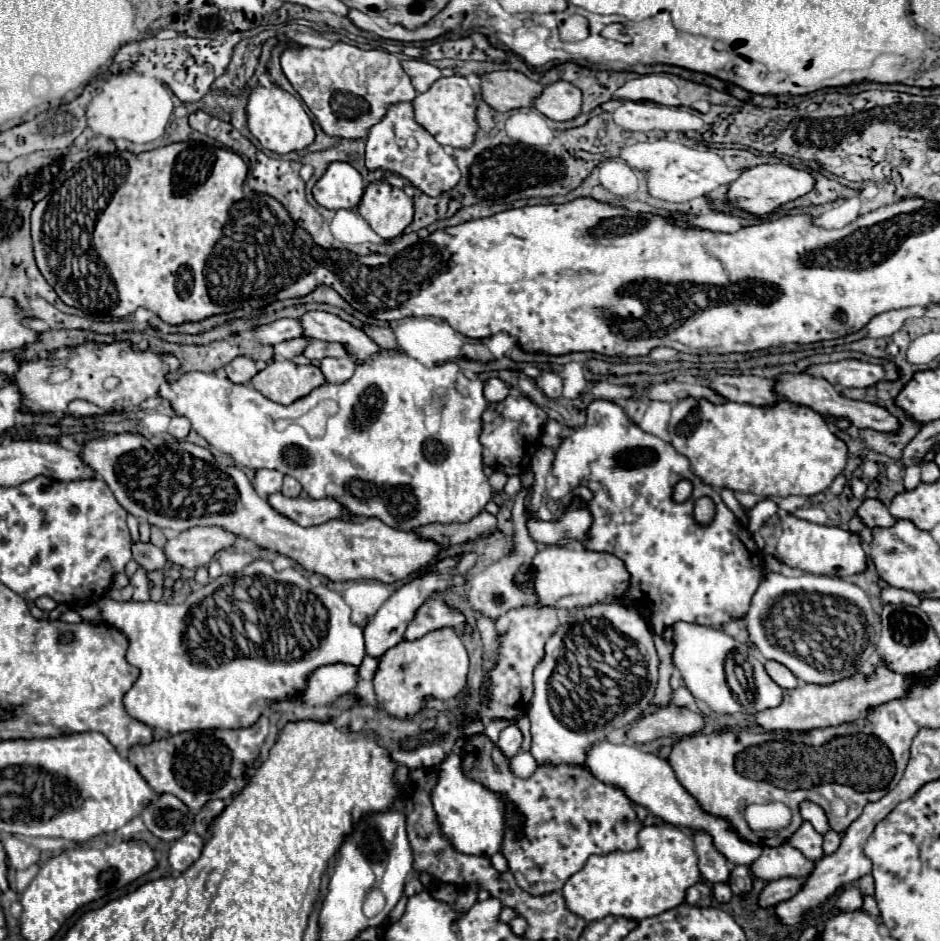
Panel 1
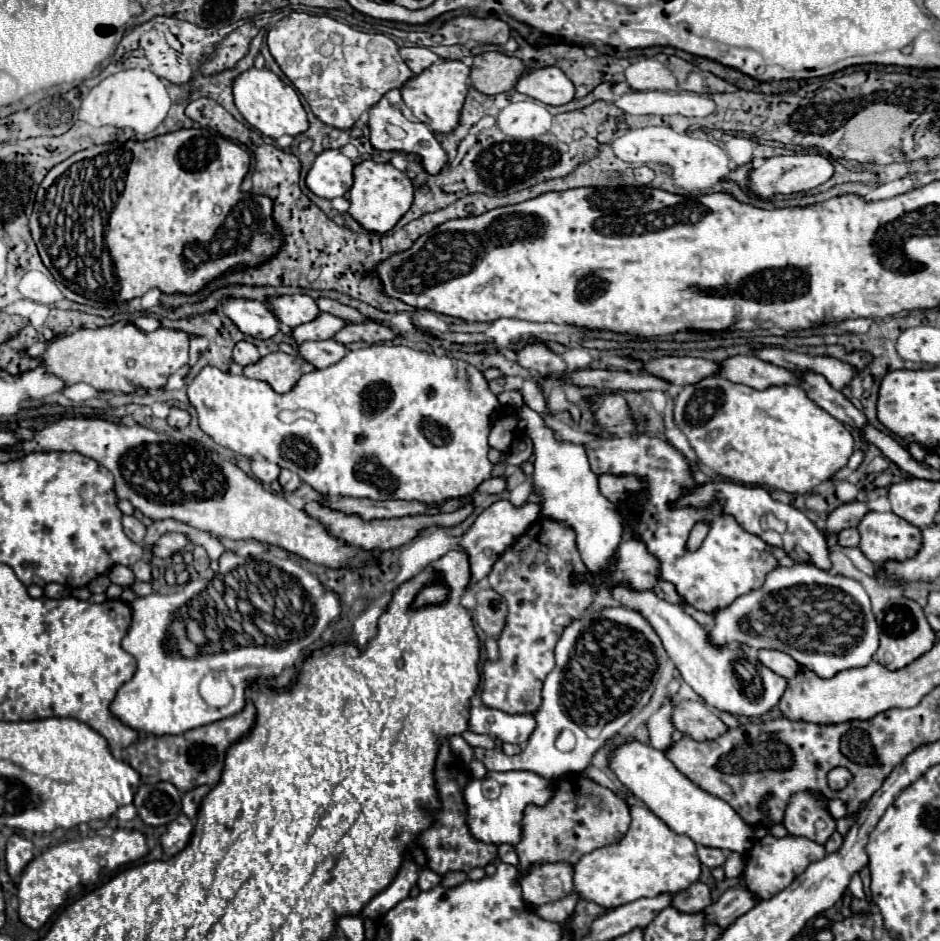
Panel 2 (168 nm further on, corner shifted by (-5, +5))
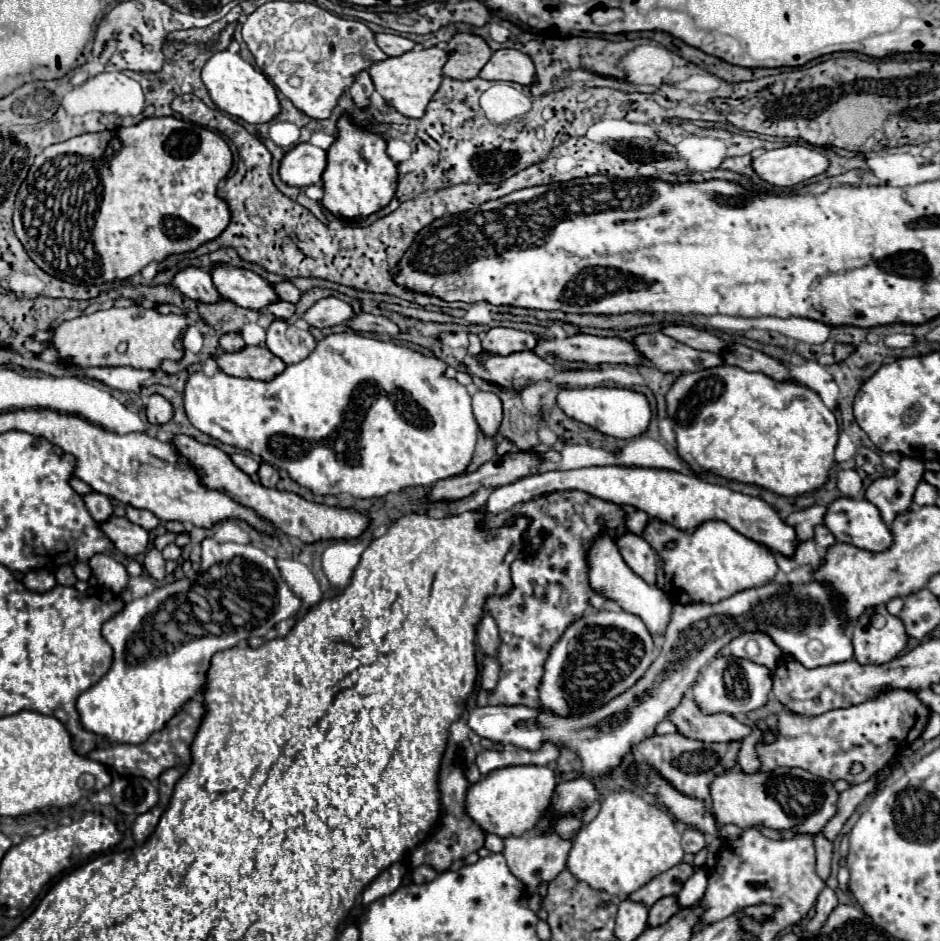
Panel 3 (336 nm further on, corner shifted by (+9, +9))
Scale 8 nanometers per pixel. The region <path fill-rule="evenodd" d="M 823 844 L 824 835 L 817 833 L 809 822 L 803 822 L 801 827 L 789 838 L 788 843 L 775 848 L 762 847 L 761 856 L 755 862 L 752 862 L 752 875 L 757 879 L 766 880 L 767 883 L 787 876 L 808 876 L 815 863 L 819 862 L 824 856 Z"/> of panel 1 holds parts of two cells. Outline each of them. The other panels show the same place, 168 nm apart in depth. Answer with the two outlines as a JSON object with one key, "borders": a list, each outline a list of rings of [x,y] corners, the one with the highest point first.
{"borders":[[[[803,822],[789,838],[788,844],[800,850],[813,863],[819,862],[824,856],[824,835],[817,833],[809,822]]],[[[786,843],[775,848],[762,847],[761,856],[752,862],[751,871],[755,878],[768,883],[787,876],[808,876],[814,866],[800,850]]]]}

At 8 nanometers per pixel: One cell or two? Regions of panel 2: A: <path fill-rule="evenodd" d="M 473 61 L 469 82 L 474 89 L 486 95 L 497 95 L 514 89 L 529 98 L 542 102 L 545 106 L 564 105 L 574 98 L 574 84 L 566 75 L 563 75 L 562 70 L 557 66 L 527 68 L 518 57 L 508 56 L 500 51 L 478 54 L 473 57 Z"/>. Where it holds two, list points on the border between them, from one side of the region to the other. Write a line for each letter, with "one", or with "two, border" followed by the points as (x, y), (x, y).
A: two, border (527, 70), (513, 82), (513, 88)

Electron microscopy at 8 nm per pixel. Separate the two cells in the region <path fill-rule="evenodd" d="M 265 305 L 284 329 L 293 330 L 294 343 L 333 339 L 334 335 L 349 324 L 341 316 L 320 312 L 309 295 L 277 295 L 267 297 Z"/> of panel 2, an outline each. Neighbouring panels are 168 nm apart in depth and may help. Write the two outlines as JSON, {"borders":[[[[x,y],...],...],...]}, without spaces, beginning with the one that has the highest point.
{"borders":[[[[304,294],[267,297],[265,305],[284,329],[294,330],[294,327],[298,327],[302,323],[309,323],[310,320],[319,317],[321,313],[315,300]]],[[[321,312],[319,317],[310,320],[309,323],[302,323],[302,325],[298,325],[298,327],[294,327],[294,343],[299,344],[304,341],[333,339],[334,335],[348,324],[349,322],[342,319],[341,316]]]]}

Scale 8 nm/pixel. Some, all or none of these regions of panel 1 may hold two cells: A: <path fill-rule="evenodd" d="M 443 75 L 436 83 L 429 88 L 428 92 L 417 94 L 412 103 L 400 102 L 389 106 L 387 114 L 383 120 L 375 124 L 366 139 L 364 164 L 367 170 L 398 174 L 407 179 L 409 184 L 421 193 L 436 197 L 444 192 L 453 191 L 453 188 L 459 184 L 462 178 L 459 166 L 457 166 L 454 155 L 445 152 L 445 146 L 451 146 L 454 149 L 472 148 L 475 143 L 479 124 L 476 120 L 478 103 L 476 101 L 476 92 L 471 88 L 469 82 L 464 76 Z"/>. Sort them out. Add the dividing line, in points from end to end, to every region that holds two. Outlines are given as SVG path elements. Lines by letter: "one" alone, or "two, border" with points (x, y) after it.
A: two, border (412, 102), (414, 118), (444, 147)

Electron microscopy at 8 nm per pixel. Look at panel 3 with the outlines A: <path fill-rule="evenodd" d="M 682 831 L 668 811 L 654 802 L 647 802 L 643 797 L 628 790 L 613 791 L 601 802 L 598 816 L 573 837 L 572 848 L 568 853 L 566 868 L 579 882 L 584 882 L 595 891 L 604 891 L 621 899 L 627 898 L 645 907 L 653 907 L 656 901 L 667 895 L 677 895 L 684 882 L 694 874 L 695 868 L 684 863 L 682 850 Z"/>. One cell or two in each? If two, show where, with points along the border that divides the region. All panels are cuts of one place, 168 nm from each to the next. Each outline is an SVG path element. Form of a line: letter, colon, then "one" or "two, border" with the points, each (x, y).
A: two, border (683, 862), (678, 862), (674, 866), (660, 872), (637, 890), (632, 891), (627, 897)

